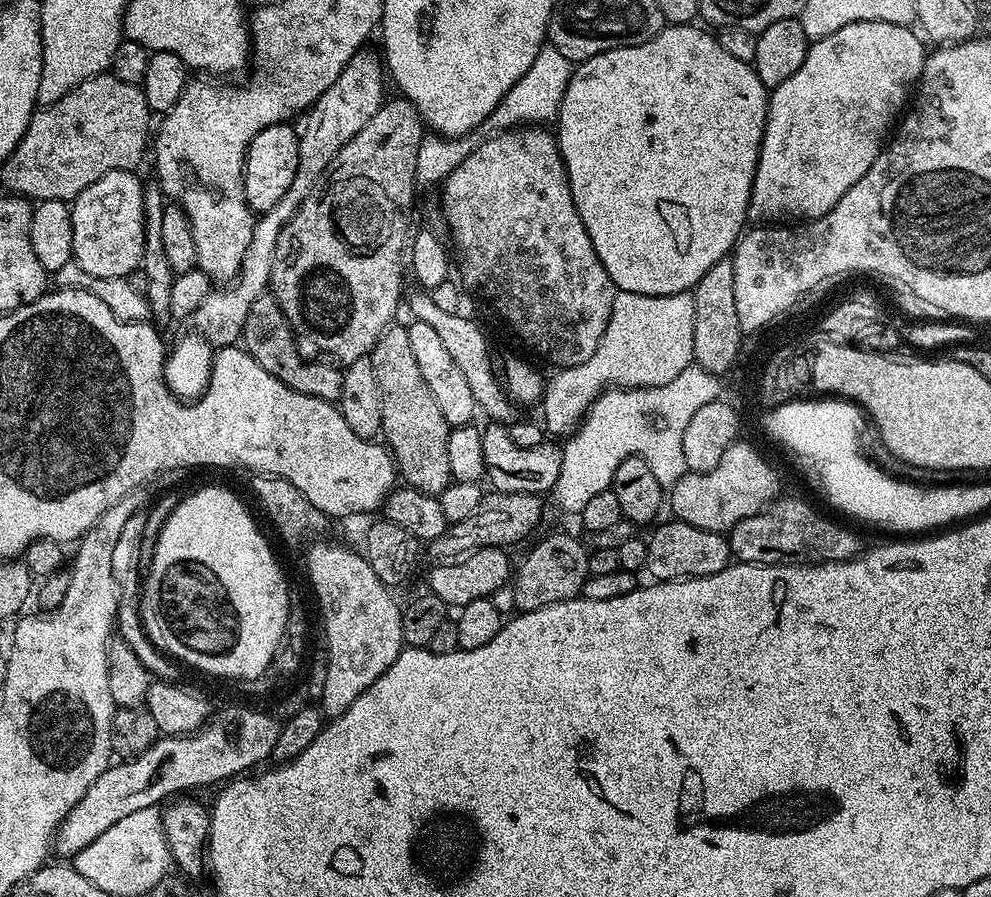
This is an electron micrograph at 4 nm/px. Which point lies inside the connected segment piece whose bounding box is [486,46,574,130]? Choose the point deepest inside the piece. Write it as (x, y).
(536, 97)

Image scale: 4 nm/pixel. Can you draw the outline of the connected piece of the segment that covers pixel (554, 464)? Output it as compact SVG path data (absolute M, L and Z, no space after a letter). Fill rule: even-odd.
M492 422L487 425L489 428L485 427L483 429L484 437L482 438L482 454L484 455L484 474L487 483L492 483L491 487L497 492L534 492L537 494L548 494L551 493L552 489L556 487L558 482L558 474L562 474L562 454L564 453L563 447L556 442L545 442L539 444L538 446L518 446L513 440L510 439L510 434L508 433L507 427L500 422Z

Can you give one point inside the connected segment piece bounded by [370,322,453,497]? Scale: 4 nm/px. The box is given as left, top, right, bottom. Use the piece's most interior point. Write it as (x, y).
(414, 431)

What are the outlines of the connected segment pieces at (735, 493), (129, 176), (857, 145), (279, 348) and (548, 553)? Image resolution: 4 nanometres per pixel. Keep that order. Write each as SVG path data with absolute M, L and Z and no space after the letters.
M737 442L732 444L722 454L722 462L709 472L685 472L678 482L672 485L670 489L670 508L672 504L671 515L675 519L686 522L690 526L698 526L698 530L710 530L721 534L727 533L742 518L750 518L750 514L758 514L764 511L773 500L777 499L780 488L780 480L776 477L776 472L751 448L748 444Z
M135 171L107 172L71 201L74 226L72 259L94 278L127 278L140 267L144 253L144 190Z
M850 22L850 26L809 43L806 62L782 86L771 89L768 97L768 121L762 129L760 161L748 203L749 221L776 226L781 222L816 220L834 210L842 202L842 194L874 166L924 69L925 41L912 30L907 24L894 22Z
M271 294L258 297L250 306L250 314L246 314L242 333L242 347L251 354L254 362L258 362L258 366L262 366L262 370L266 370L266 374L274 374L274 378L290 386L290 390L298 390L298 394L310 394L314 398L339 401L343 371L331 363L304 358L300 347L296 345L296 335L292 333L286 314L282 314L278 302Z
M556 532L553 536L538 541L525 554L524 561L517 572L515 569L514 579L510 584L516 608L520 612L542 610L542 606L550 606L563 600L575 600L581 595L583 584L590 575L588 570L590 552L585 541L580 540L575 540L564 532Z

